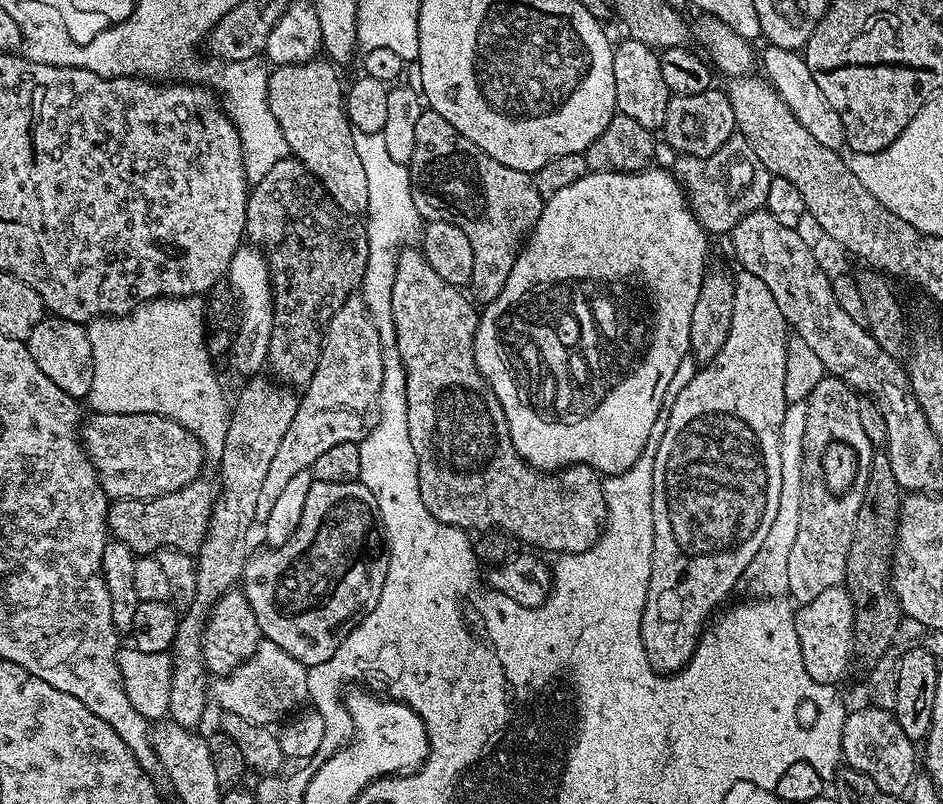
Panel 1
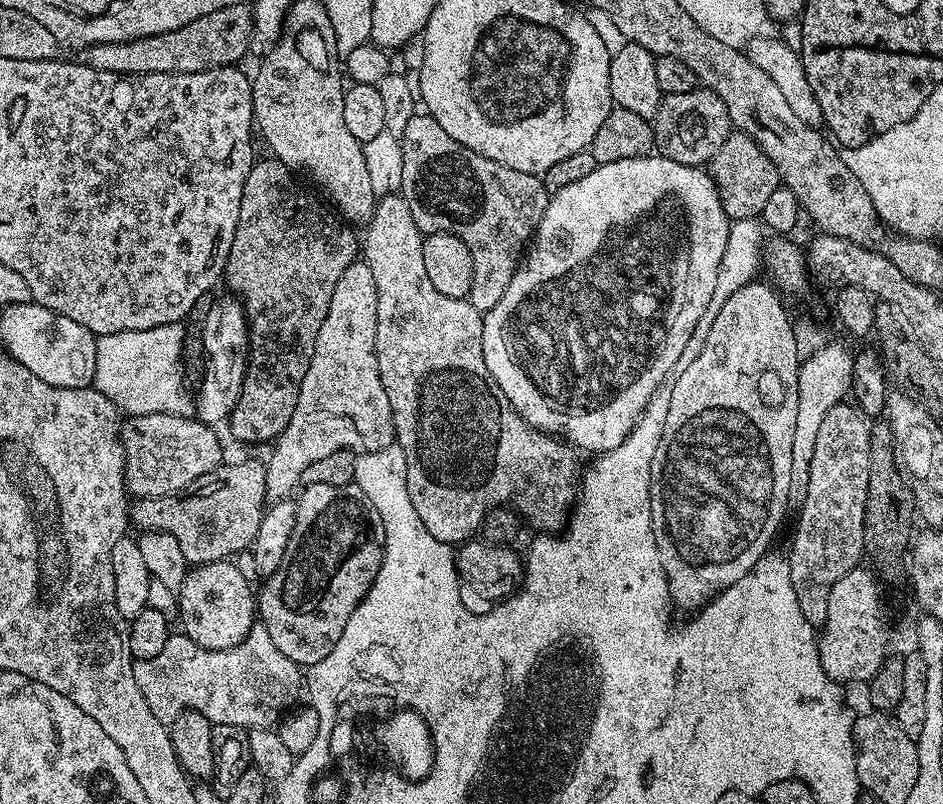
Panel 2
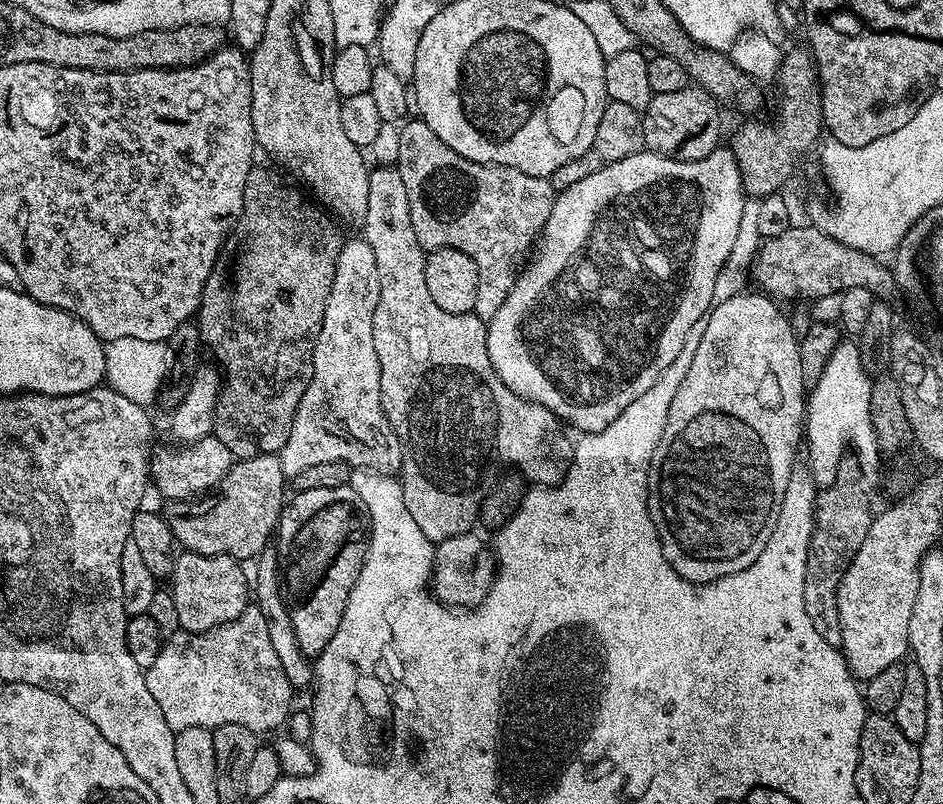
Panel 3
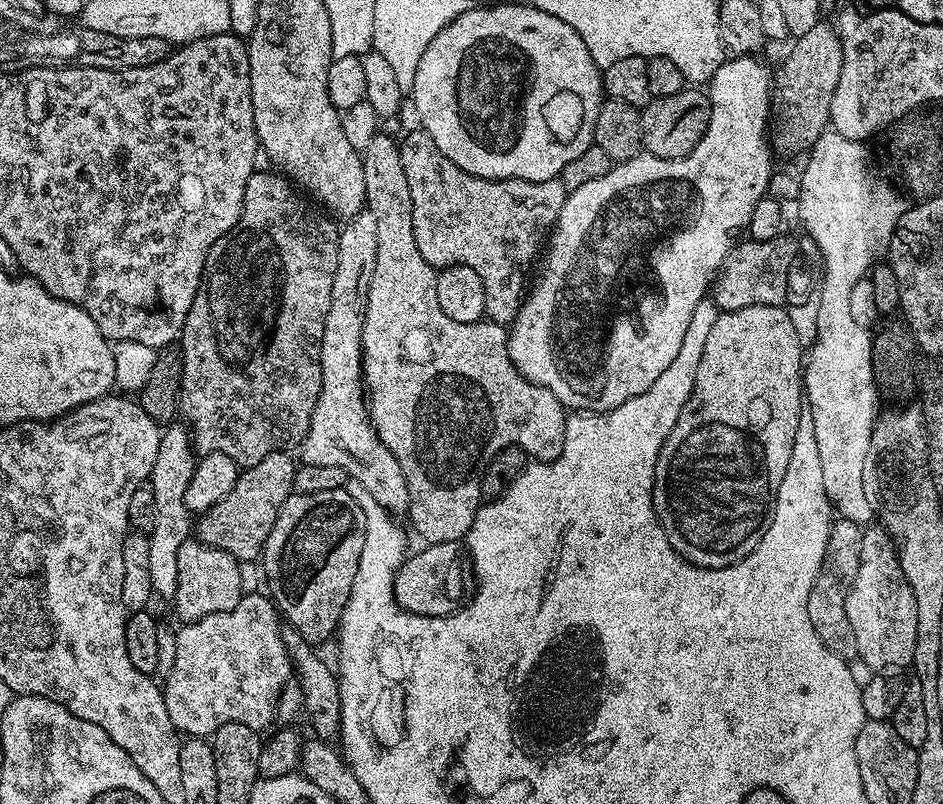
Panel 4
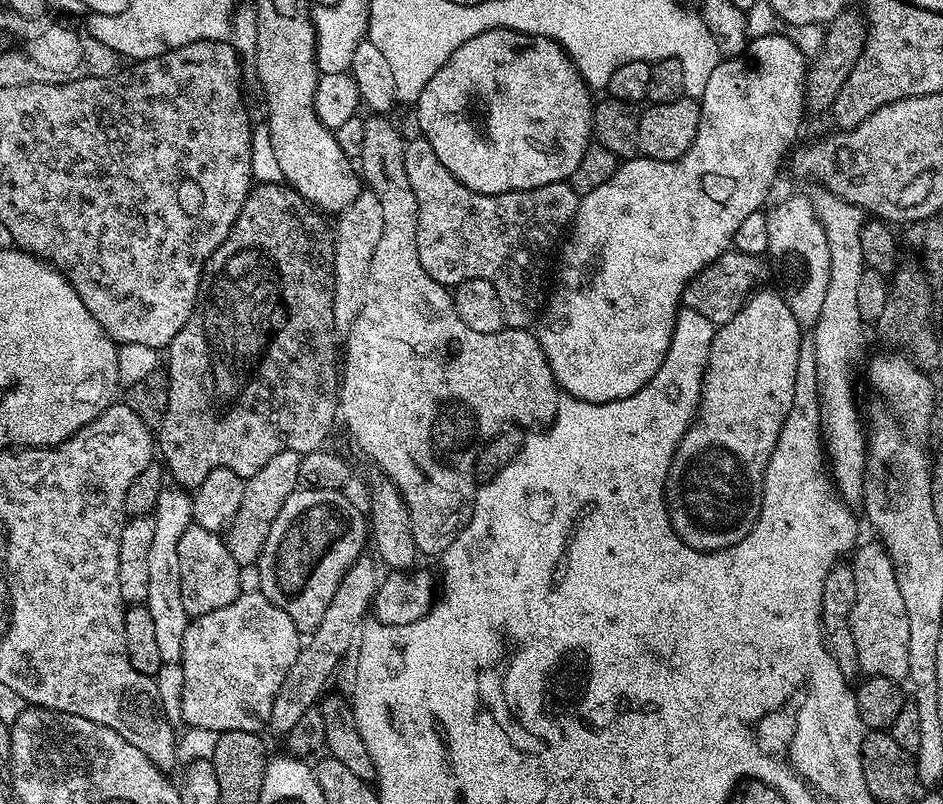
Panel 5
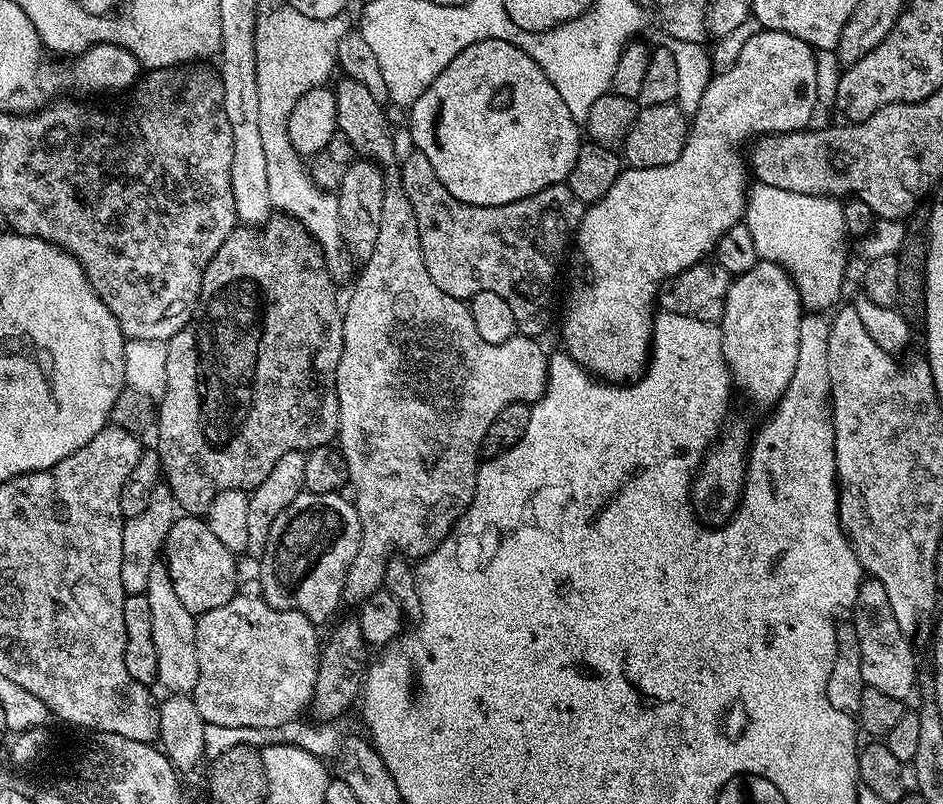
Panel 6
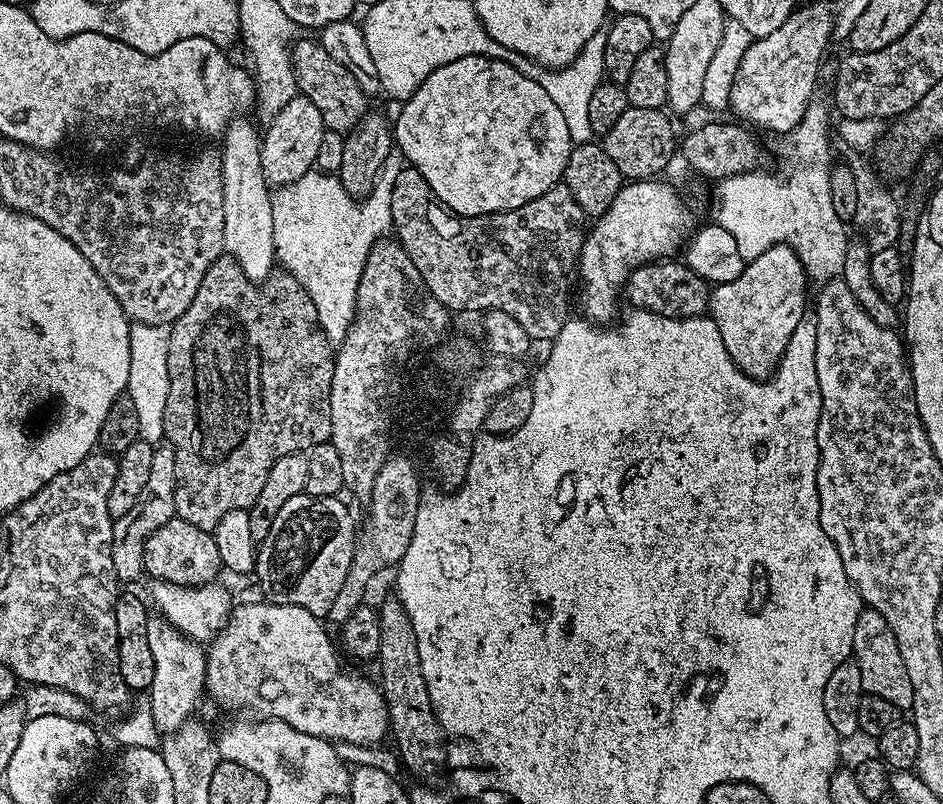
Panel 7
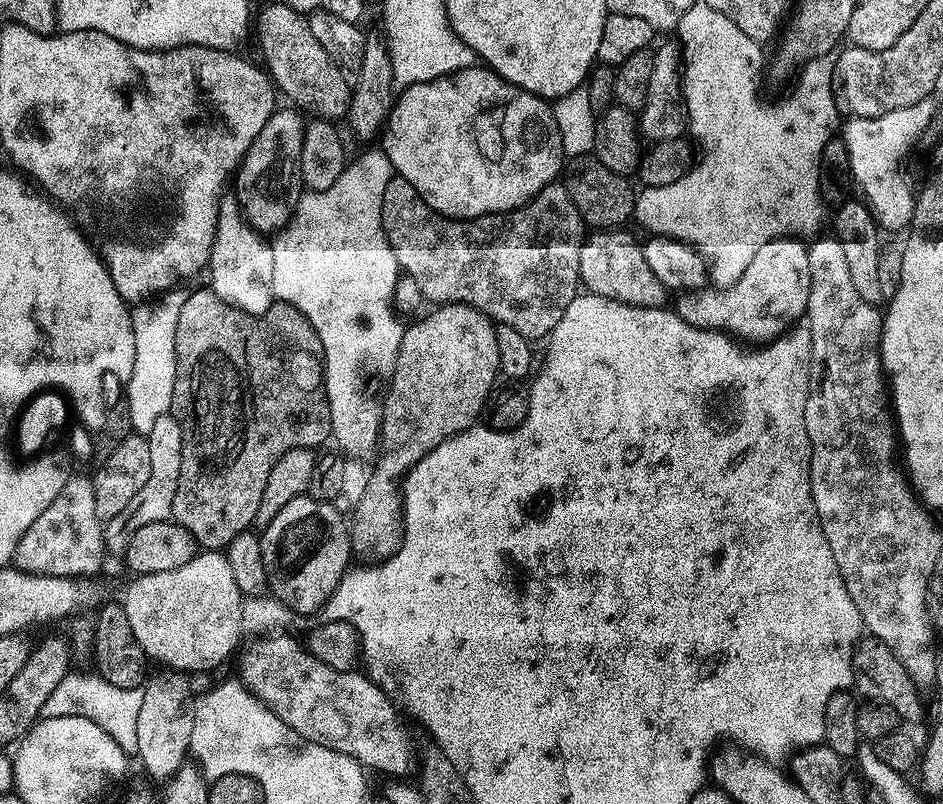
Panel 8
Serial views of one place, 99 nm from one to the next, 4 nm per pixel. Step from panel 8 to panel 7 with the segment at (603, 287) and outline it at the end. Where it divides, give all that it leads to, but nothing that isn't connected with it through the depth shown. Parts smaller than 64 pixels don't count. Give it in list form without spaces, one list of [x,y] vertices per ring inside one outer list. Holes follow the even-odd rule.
[[[661,258],[651,264],[640,264],[632,269],[628,275],[628,283],[624,285],[622,292],[632,303],[631,307],[636,310],[653,312],[666,320],[695,320],[703,317],[708,312],[708,297],[710,295],[710,285],[707,280],[703,280],[694,270],[690,270],[688,265],[677,262],[672,258]]]

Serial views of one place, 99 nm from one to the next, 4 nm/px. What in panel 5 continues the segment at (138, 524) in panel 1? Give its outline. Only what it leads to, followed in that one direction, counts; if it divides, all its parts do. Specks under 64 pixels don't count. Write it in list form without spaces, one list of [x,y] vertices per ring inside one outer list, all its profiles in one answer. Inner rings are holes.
[[[294,450],[274,454],[274,458],[270,458],[270,462],[266,462],[262,470],[258,470],[258,474],[245,479],[242,506],[238,514],[234,514],[231,524],[222,536],[236,564],[255,565],[259,561],[262,550],[266,546],[266,538],[270,538],[270,526],[274,526],[274,518],[278,518],[278,510],[286,506],[286,498],[290,498],[290,494],[298,491],[300,458],[301,453]]]

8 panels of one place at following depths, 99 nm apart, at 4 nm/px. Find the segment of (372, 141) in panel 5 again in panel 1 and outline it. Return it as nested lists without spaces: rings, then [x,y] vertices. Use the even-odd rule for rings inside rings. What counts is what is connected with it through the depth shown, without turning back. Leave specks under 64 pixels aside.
[[[408,246],[397,255],[394,286],[390,294],[390,310],[392,311],[394,330],[396,331],[394,347],[400,356],[400,361],[406,374],[406,410],[408,411],[410,446],[414,446],[414,458],[418,462],[418,490],[422,494],[422,502],[426,506],[426,510],[430,510],[430,514],[434,519],[443,524],[453,524],[455,528],[465,530],[476,528],[475,531],[477,533],[489,530],[506,532],[509,536],[519,541],[521,545],[529,544],[532,547],[529,549],[539,550],[541,553],[556,552],[555,554],[567,554],[569,552],[585,552],[590,546],[596,544],[596,539],[600,536],[608,515],[606,502],[604,501],[604,486],[601,473],[597,472],[595,468],[591,468],[588,464],[571,464],[568,468],[562,468],[554,472],[541,472],[539,468],[531,468],[520,457],[508,433],[506,414],[502,410],[494,390],[484,381],[484,376],[478,370],[476,359],[474,358],[472,347],[476,337],[476,328],[480,324],[477,305],[471,299],[468,301],[460,292],[463,291],[457,285],[446,282],[443,278],[438,278],[438,274],[434,274],[434,270],[430,270],[430,262],[426,262],[423,251],[416,249],[415,252],[412,246]]]

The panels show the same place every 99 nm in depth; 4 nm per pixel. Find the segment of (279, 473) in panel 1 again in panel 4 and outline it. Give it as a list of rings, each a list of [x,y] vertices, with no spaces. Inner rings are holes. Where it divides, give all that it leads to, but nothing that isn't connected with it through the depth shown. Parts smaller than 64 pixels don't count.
[[[365,210],[340,228],[338,270],[334,270],[334,290],[330,290],[330,310],[326,314],[320,347],[322,390],[310,418],[308,433],[302,441],[302,460],[314,466],[338,466],[351,479],[362,482],[378,506],[393,514],[404,514],[410,502],[406,474],[402,474],[398,458],[394,458],[394,454],[390,454],[388,447],[380,441],[368,418],[364,386],[362,326],[377,258],[378,226],[374,214]]]

